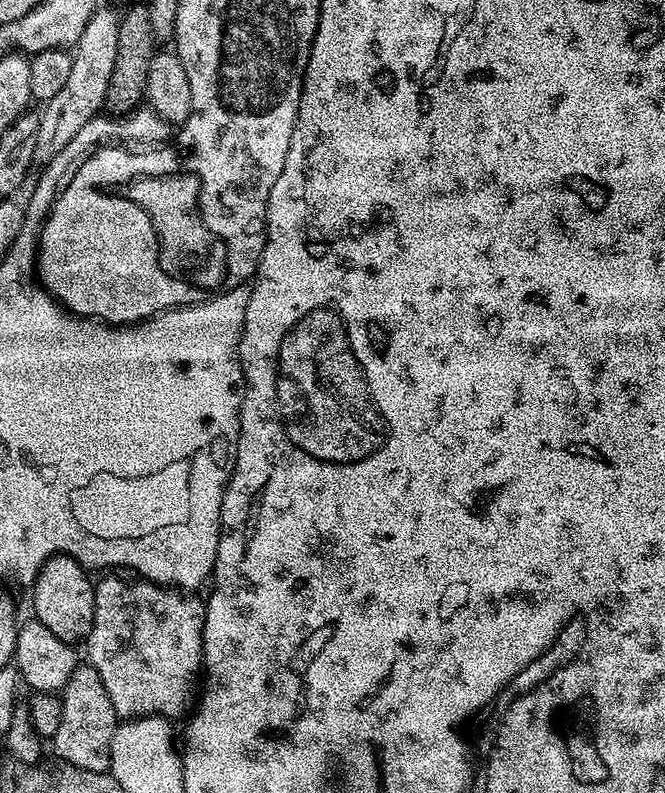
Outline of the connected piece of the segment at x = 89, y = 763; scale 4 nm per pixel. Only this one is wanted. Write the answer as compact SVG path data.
M87 662L77 663L74 674L70 676L70 682L66 684L62 693L62 726L58 726L58 734L54 738L56 752L60 755L57 757L63 763L73 764L82 770L109 771L112 767L110 746L117 723L118 717L110 702L110 694L106 694L106 686L102 686L102 678L98 674L98 670L94 670Z

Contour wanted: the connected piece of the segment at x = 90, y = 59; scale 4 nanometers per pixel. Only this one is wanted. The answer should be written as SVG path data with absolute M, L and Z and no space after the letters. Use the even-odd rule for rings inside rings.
M104 6L97 7L96 12L90 18L90 22L86 22L86 30L82 30L82 38L78 38L78 42L70 52L72 65L70 66L70 78L67 79L66 86L59 90L54 98L46 101L43 105L44 112L39 113L38 142L34 146L34 161L37 165L43 166L51 162L54 154L62 151L66 142L70 142L70 138L74 138L74 134L78 134L78 130L82 130L82 126L86 126L86 122L94 119L105 107L110 90L110 74L114 74L114 62L118 58L119 29L120 21L117 13L112 13L110 9L104 8Z

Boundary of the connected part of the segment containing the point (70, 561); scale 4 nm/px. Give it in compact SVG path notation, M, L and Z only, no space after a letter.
M51 556L42 566L38 578L30 585L32 592L32 608L35 619L50 630L50 634L58 634L62 642L73 646L87 641L94 622L94 606L96 605L96 589L93 577L88 577L84 565L69 556Z

